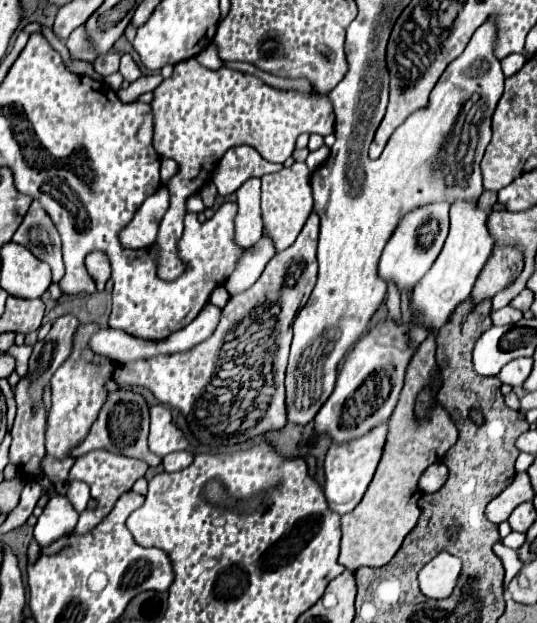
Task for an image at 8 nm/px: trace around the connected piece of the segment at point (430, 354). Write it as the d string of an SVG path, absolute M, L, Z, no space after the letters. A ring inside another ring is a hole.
M429 335L418 345L418 351L414 353L408 371L404 389L400 393L398 405L390 417L390 433L384 447L382 461L376 469L376 475L362 497L362 501L352 509L350 513L342 515L340 529L342 529L342 549L338 563L346 569L354 571L360 567L384 567L394 553L400 549L402 539L414 529L414 523L418 521L418 479L426 471L428 465L438 463L442 455L456 443L458 429L452 423L448 411L438 405L436 393L442 385L440 369L436 363L435 336ZM430 389L432 391L432 409L428 411L428 421L418 421L414 415L414 405L418 399L418 393Z

